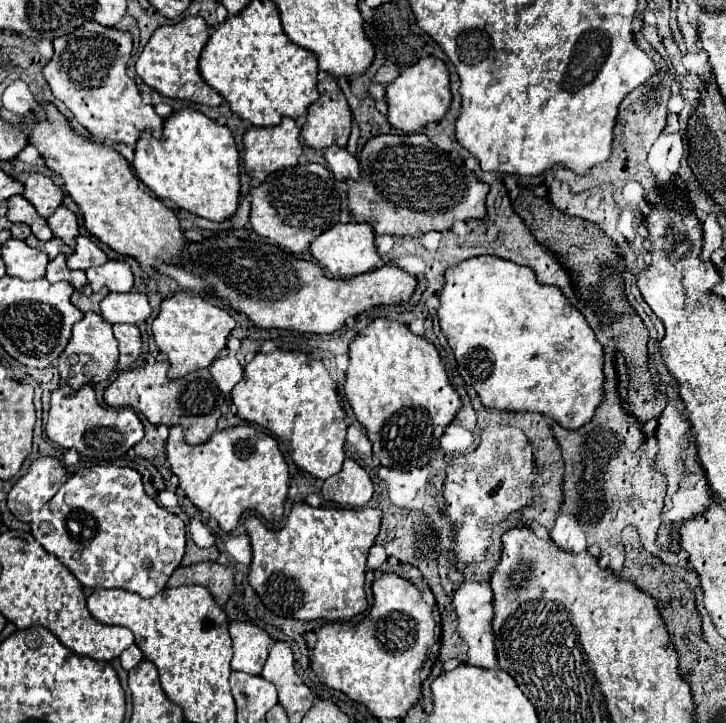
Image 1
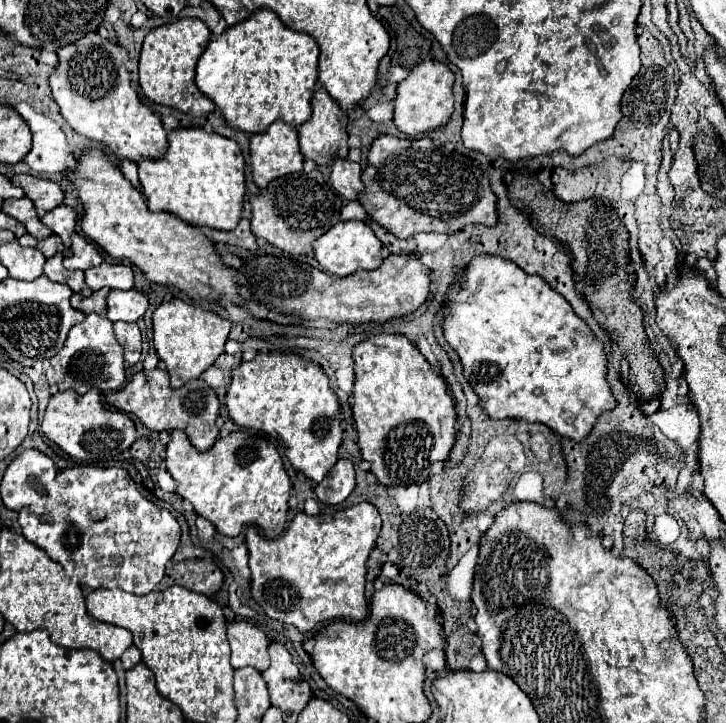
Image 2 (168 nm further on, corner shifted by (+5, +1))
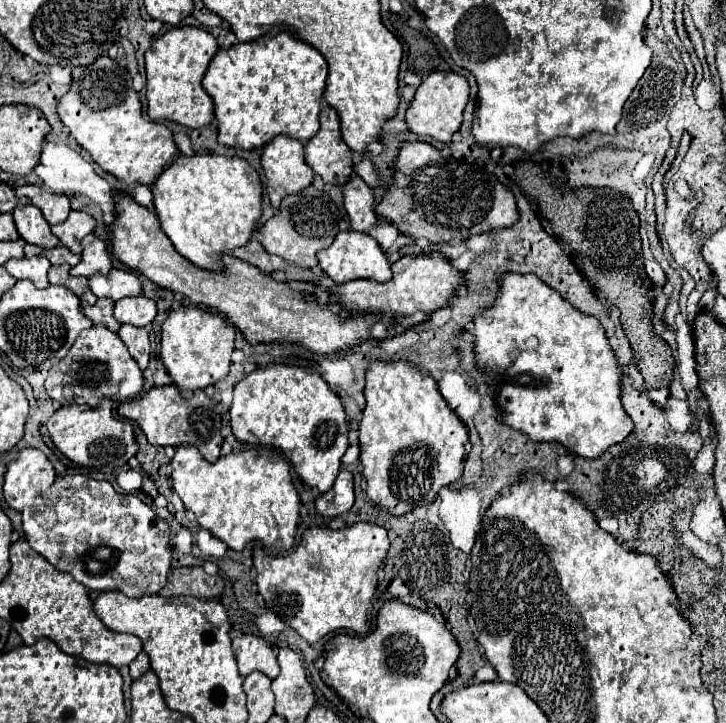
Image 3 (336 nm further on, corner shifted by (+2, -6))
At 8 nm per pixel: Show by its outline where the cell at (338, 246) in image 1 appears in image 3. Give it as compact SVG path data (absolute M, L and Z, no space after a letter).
M358 231L338 233L334 243L328 249L318 251L318 261L320 261L320 269L336 283L348 283L348 281L354 281L354 279L370 279L370 281L392 279L390 263L386 259L384 251L368 233L358 233Z

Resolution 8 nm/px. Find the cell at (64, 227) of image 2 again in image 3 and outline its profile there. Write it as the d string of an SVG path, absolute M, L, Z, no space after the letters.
M70 211L68 219L64 223L58 223L52 227L52 233L60 239L62 245L66 245L72 253L82 253L80 241L92 233L96 227L94 217L80 211Z

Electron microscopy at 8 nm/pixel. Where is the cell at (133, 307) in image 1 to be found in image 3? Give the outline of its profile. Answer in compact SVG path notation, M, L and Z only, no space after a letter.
M144 295L138 297L124 297L116 301L114 307L114 317L120 323L130 323L136 327L150 325L156 317L156 303Z

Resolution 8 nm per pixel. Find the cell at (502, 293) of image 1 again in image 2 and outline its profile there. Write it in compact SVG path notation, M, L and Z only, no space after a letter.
M477 256L471 260L469 268L465 268L465 272L461 274L461 284L453 284L453 288L449 290L445 308L447 308L447 316L443 316L443 322L441 322L441 328L445 332L445 340L459 354L461 364L463 364L463 374L469 380L471 388L477 392L479 404L487 412L489 418L493 418L493 420L497 420L497 418L521 418L527 422L541 422L541 424L549 426L553 432L567 436L567 438L573 438L575 442L581 442L589 434L589 430L593 428L597 416L605 410L615 408L615 398L613 398L609 384L607 384L607 378L605 378L607 376L607 358L603 352L603 344L593 336L589 326L573 312L569 302L561 294L557 294L553 288L549 288L549 284L545 280L541 280L541 276L529 276L515 262L505 260L505 258Z

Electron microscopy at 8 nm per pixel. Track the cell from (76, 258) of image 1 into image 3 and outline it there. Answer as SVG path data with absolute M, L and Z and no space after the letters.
M90 233L88 237L82 239L82 261L70 269L72 275L82 275L82 277L92 277L92 275L108 275L112 269L112 257L108 251L108 245L104 239L96 237Z

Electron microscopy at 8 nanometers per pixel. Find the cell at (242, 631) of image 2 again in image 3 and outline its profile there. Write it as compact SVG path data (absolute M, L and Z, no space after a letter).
M242 635L232 641L232 651L238 661L238 671L242 677L260 671L268 675L270 679L278 677L280 667L276 661L276 655L266 645L266 641L258 635Z

